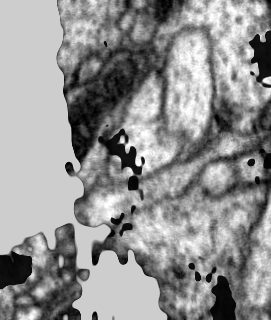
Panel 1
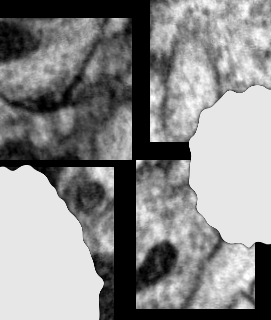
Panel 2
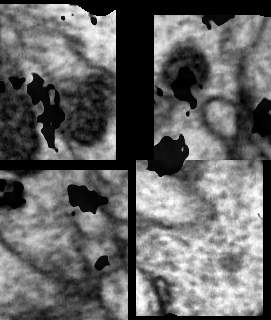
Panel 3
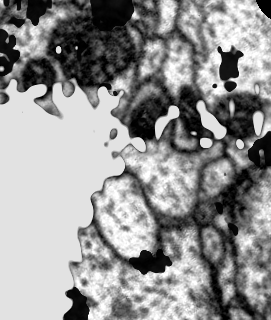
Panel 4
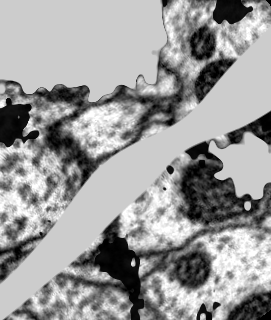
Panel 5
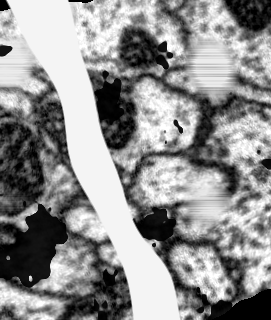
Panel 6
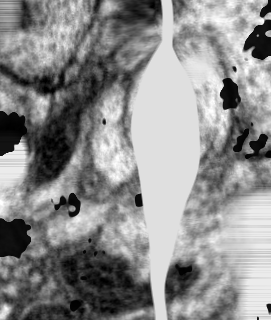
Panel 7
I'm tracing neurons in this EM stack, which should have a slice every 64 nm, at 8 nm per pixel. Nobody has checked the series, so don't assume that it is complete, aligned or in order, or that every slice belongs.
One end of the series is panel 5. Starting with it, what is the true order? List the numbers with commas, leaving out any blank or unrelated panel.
5, 6, 3, 4, 2, 7, 1

